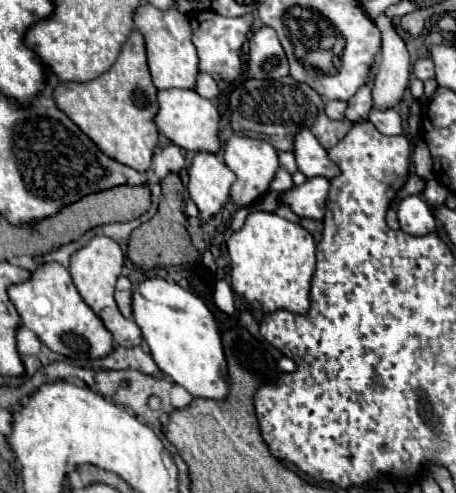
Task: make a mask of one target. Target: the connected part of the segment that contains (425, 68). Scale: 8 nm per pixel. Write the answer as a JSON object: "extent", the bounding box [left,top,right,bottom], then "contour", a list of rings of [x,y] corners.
{"extent":[412,57,434,81],"contour":[[[428,57],[418,59],[418,61],[414,63],[414,71],[412,71],[412,73],[414,73],[418,79],[426,81],[426,79],[434,77],[434,65],[432,65],[432,61],[430,61]]]}

